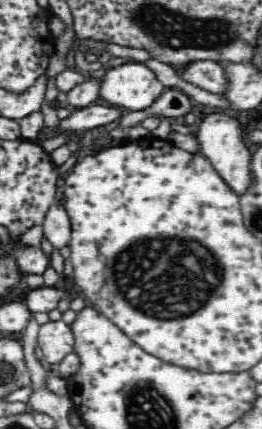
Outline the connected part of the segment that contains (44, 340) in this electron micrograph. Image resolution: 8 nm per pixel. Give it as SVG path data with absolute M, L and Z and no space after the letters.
M50 321L39 329L38 347L51 365L59 364L67 355L74 353L75 335L63 321Z

